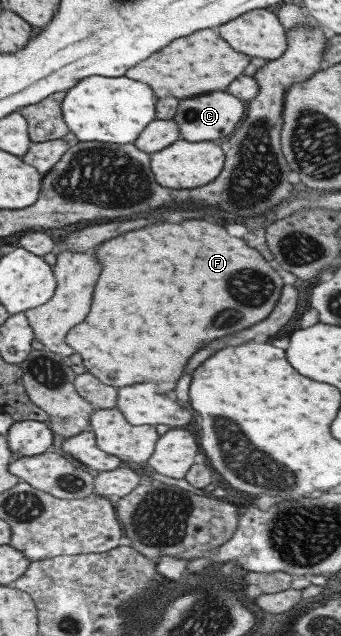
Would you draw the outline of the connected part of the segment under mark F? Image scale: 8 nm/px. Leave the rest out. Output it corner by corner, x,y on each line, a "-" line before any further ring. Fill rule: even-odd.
188,219
182,223
162,223
162,225
152,225
152,227
144,227
144,229
136,229
136,231
128,231
122,233
120,239
112,237
108,241
104,241
96,251
94,251
98,263
100,263
100,275
94,283
94,291
92,291
92,303
90,303
90,311
86,315
86,319
82,323
78,323
76,327
71,327
65,335
65,342
81,357
81,363
86,368
86,372
92,374
103,385
110,385
116,389
133,385
134,383
152,383
156,392
166,393
173,390
176,379
182,373
182,367
186,365
188,357
198,351
206,341
212,341
216,337
222,335
230,335
232,331
240,331
242,327
254,325
258,321
266,317
266,313
270,313
276,300
280,297
283,286
283,273
273,269
266,260
260,257
258,251
246,247
246,243
238,237
230,237
224,227
208,223
208,221
200,221
200,219

